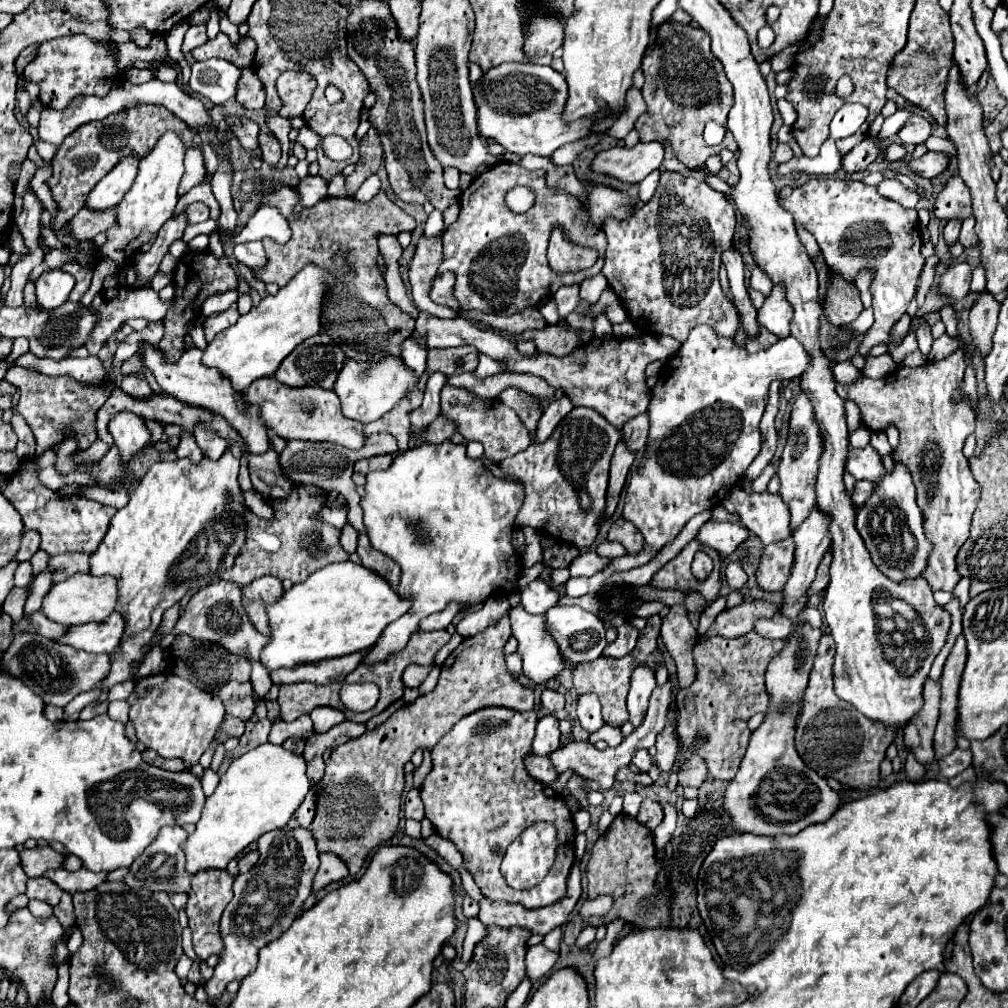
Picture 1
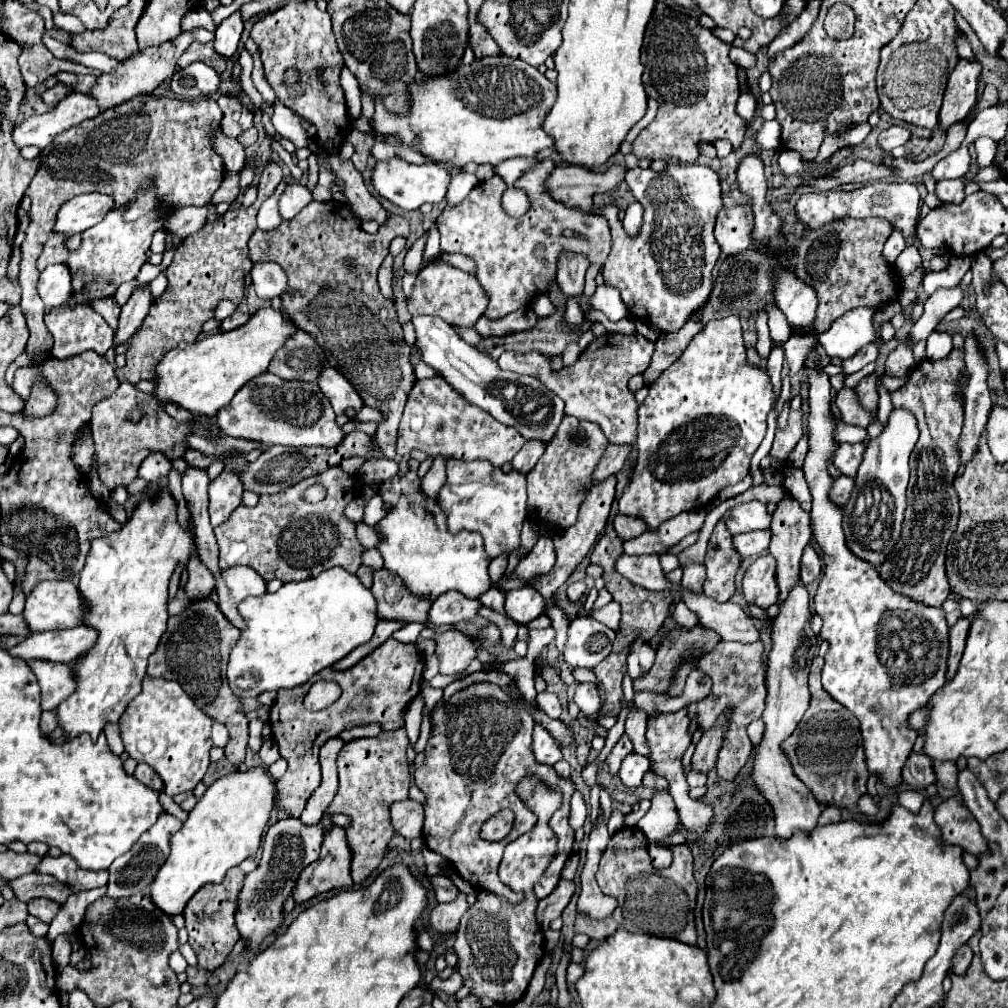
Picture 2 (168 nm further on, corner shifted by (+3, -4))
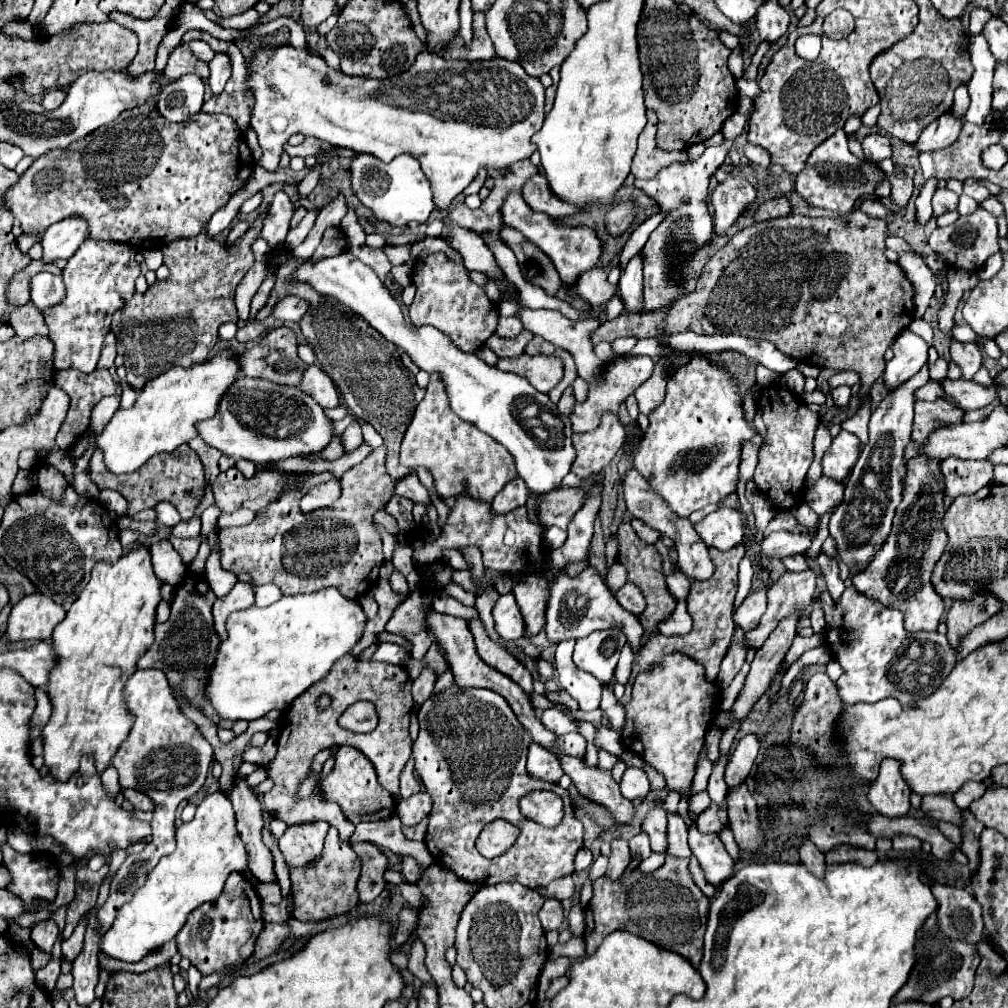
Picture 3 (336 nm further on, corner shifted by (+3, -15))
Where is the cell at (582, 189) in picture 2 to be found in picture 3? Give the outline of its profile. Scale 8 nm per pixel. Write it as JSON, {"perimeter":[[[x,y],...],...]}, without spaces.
{"perimeter":[[[534,174],[524,184],[522,198],[536,212],[544,212],[550,216],[574,216],[574,214],[584,212],[584,208],[578,208],[558,196],[554,198],[554,192],[550,192],[550,186],[548,186],[548,180],[544,174]]]}

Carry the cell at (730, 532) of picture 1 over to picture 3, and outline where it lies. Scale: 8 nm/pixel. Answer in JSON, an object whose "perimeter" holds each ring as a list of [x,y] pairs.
{"perimeter":[[[774,532],[766,536],[760,542],[760,552],[766,554],[768,558],[784,560],[790,554],[802,554],[810,548],[812,536],[802,536],[802,534],[792,534],[792,532]]]}

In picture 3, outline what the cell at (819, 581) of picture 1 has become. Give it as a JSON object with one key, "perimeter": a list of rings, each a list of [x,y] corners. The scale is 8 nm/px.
{"perimeter":[[[804,554],[788,556],[788,558],[784,558],[782,562],[784,562],[786,570],[792,570],[792,572],[806,572],[806,568],[810,568],[810,566],[808,566],[808,560],[806,560]]]}

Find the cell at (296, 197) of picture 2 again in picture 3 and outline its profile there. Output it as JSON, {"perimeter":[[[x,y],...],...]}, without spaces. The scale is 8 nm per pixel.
{"perimeter":[[[276,192],[274,202],[270,204],[268,216],[264,220],[262,238],[270,244],[270,248],[276,248],[286,240],[286,234],[290,230],[290,220],[294,216],[294,204],[284,192]]]}

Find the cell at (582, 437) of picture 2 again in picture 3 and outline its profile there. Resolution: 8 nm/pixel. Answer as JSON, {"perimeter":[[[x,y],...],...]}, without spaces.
{"perimeter":[[[608,414],[602,418],[600,428],[586,434],[574,434],[574,450],[576,460],[572,464],[572,472],[580,478],[590,476],[592,472],[604,470],[616,452],[622,448],[626,440],[624,426],[616,420],[616,416]]]}

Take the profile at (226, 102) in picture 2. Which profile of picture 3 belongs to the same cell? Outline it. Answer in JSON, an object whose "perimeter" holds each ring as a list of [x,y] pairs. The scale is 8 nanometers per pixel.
{"perimeter":[[[188,30],[182,36],[182,42],[190,40],[204,40],[210,44],[214,52],[226,52],[232,60],[232,76],[224,88],[222,94],[212,96],[208,102],[204,102],[204,112],[224,112],[228,114],[240,128],[240,132],[246,132],[250,128],[250,112],[254,106],[254,100],[250,100],[250,88],[246,88],[246,76],[248,76],[248,64],[238,50],[234,42],[224,42],[214,36],[210,36],[204,30]]]}

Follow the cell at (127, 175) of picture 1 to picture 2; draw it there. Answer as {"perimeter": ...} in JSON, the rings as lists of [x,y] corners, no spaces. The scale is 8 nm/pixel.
{"perimeter":[[[90,193],[90,195],[78,195],[66,201],[58,215],[54,233],[72,237],[84,233],[88,227],[94,227],[102,217],[114,207],[114,201],[102,193]]]}

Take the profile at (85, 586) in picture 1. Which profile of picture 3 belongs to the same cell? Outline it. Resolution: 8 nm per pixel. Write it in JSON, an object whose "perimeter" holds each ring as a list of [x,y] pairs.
{"perimeter":[[[36,592],[22,598],[10,612],[6,638],[16,640],[50,640],[54,628],[66,618],[64,606]]]}

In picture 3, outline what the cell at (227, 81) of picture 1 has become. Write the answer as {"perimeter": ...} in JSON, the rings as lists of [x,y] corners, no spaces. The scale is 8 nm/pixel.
{"perimeter":[[[182,76],[182,80],[174,80],[168,86],[162,88],[160,96],[158,96],[158,112],[162,112],[162,116],[166,116],[170,122],[184,122],[188,120],[194,112],[198,112],[204,104],[204,82],[198,76]]]}

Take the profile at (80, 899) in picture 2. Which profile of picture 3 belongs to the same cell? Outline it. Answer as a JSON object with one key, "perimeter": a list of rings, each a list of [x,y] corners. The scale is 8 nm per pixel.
{"perimeter":[[[58,938],[54,942],[54,948],[51,951],[51,959],[49,963],[36,972],[36,982],[45,991],[51,992],[54,989],[58,977],[61,973],[61,943],[62,938]]]}

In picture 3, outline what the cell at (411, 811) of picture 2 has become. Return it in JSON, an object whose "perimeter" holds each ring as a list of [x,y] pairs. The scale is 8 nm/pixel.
{"perimeter":[[[418,792],[406,800],[400,800],[396,807],[396,814],[401,822],[407,826],[418,824],[432,808],[432,800],[426,792]]]}

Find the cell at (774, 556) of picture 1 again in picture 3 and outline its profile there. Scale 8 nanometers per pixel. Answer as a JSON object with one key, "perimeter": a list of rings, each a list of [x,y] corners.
{"perimeter":[[[762,588],[762,590],[758,590],[758,592],[754,592],[754,594],[748,594],[746,598],[744,598],[744,602],[738,606],[738,610],[736,610],[736,616],[734,616],[734,620],[738,622],[738,626],[742,626],[746,632],[750,632],[750,630],[754,630],[756,626],[758,626],[758,622],[760,622],[760,618],[762,618],[762,614],[766,612],[766,588]]]}

